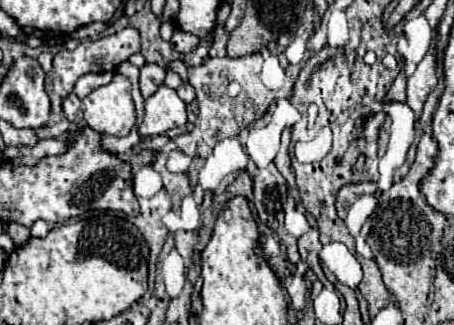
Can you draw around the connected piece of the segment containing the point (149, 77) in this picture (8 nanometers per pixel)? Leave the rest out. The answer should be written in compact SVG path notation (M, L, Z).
M146 64L142 70L140 70L140 92L144 98L152 96L156 92L156 88L164 82L164 76L166 76L166 70L158 64Z

